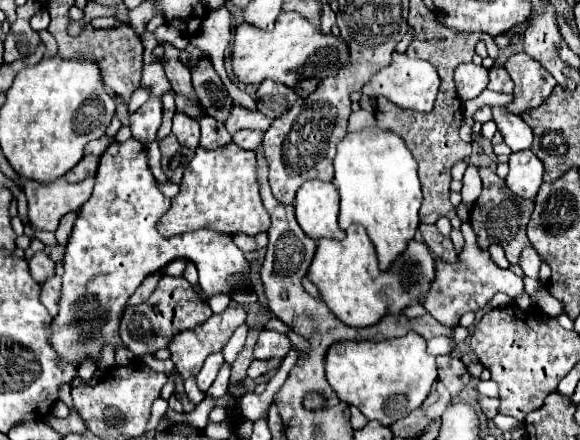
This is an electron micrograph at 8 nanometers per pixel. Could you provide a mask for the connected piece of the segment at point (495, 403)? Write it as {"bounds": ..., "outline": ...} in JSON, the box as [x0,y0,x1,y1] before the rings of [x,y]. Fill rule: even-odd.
{"bounds":[476,394,500,419],"outline":[[[478,394],[476,401],[478,401],[482,413],[489,419],[494,419],[498,414],[498,407],[500,402],[497,398],[490,398]]]}

